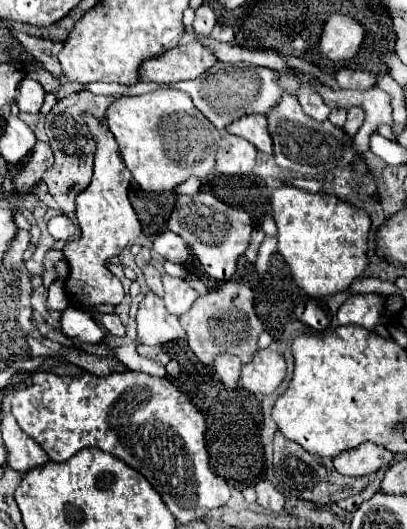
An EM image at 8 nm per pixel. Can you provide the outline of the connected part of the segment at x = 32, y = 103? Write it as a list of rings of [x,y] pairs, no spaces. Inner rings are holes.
[[[23,78],[19,82],[19,92],[17,92],[17,106],[21,112],[27,114],[39,114],[41,106],[43,106],[43,98],[45,98],[45,90],[37,80],[31,78]]]

